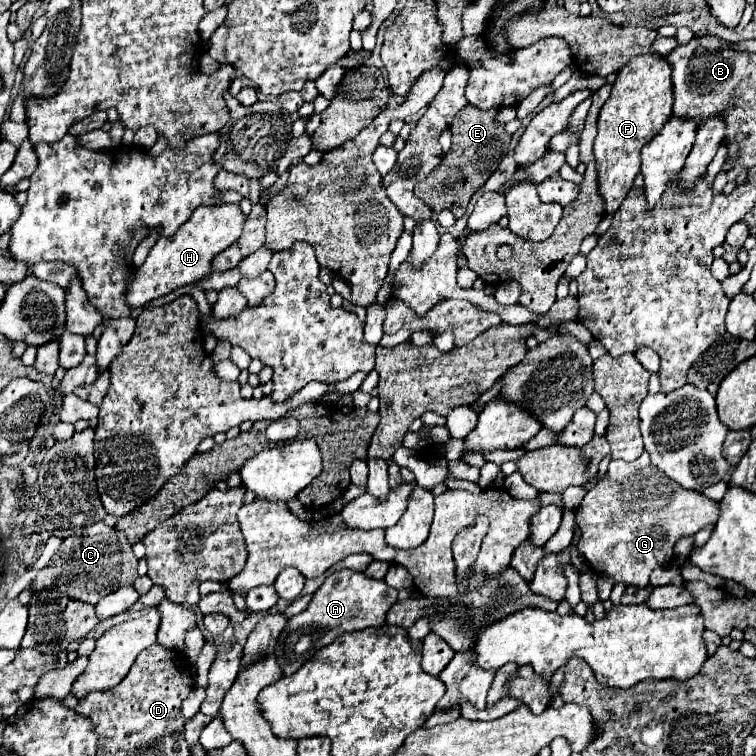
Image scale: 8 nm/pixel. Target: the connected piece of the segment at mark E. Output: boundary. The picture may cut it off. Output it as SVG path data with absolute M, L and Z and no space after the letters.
M470 104L454 116L450 130L454 134L452 148L446 152L442 164L426 180L416 184L416 196L424 200L434 212L448 208L456 218L462 218L472 194L486 184L500 160L508 154L512 136L504 130L504 124L496 120L496 110L478 110Z

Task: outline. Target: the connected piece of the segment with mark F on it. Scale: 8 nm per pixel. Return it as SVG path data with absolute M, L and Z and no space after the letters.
M646 54L630 60L612 84L612 94L600 110L598 136L594 140L594 156L598 166L598 190L604 198L606 214L614 214L630 192L640 172L640 150L648 144L672 116L672 78L670 64L662 56Z

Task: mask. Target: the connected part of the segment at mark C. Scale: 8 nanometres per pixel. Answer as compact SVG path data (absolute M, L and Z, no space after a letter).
M104 522L92 524L84 528L80 536L68 536L60 550L54 554L50 564L42 568L34 580L32 596L40 594L42 590L50 588L62 588L66 596L74 600L82 600L88 604L98 604L106 594L126 586L134 584L138 578L138 558L132 552L132 544L128 542L124 532L116 532L116 528L106 526Z

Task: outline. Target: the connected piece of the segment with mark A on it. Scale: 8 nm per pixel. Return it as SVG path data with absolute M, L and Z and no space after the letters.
M342 570L326 576L324 584L312 594L308 608L292 616L286 628L278 636L274 650L276 662L284 676L292 676L304 662L308 662L318 650L326 648L344 632L382 628L386 624L386 612L398 600L398 590L386 586L384 580L368 578L364 572Z

